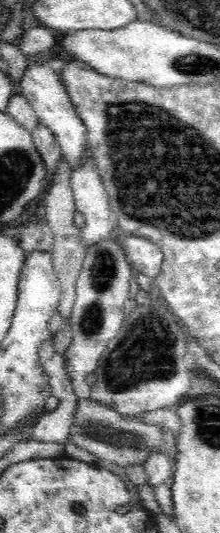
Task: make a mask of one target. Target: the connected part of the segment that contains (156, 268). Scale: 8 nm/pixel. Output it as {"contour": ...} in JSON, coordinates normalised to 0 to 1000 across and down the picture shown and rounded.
{"contour":[[[555,443],[545,447],[577,488],[600,499],[705,525],[732,507],[745,480],[718,458],[636,443]]]}

